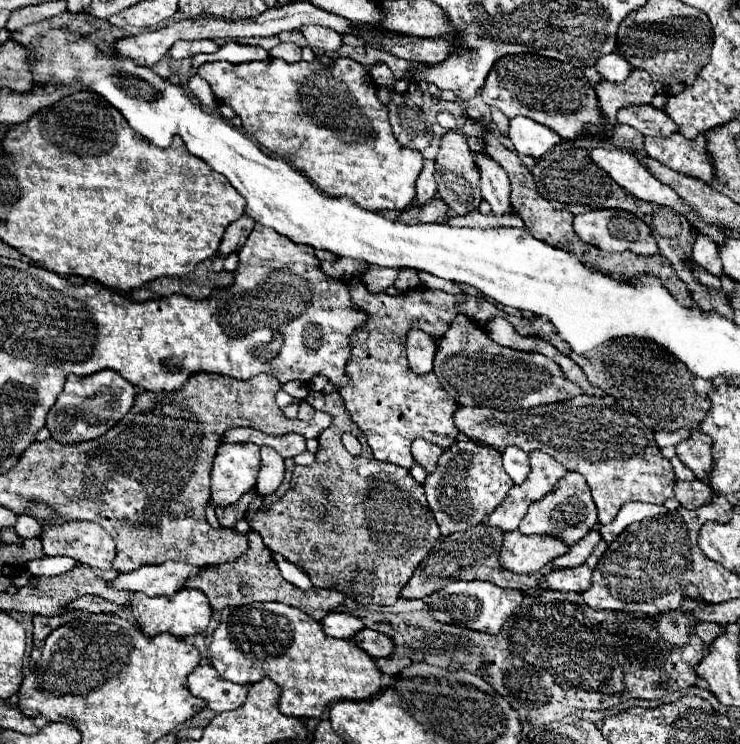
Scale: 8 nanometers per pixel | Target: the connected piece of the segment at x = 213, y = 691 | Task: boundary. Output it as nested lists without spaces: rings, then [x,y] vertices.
[[[198,665],[188,675],[188,687],[192,695],[204,699],[206,705],[216,713],[238,709],[248,695],[246,685],[236,685],[222,679],[212,665]]]

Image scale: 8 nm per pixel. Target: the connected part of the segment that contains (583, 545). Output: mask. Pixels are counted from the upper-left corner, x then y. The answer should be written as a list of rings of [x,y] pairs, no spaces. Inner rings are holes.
[[[596,529],[590,531],[584,539],[580,539],[576,545],[572,545],[572,551],[568,551],[566,555],[554,559],[552,561],[552,567],[554,569],[560,569],[560,567],[576,567],[576,565],[582,565],[588,559],[588,555],[592,553],[592,549],[600,543],[600,539],[602,537],[598,535]]]

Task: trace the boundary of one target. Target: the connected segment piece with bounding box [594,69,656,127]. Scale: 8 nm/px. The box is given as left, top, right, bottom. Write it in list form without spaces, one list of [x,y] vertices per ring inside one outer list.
[[[632,69],[628,79],[622,81],[622,83],[600,81],[594,89],[600,97],[602,113],[606,115],[606,125],[604,127],[616,125],[616,115],[622,107],[650,103],[654,93],[656,93],[650,75],[642,69]]]

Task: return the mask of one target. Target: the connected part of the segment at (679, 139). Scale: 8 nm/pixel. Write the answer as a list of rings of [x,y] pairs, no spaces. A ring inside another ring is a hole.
[[[680,133],[670,137],[646,137],[644,149],[648,157],[660,161],[662,165],[702,181],[712,181],[714,167],[710,157],[704,151],[706,137],[698,135],[698,139],[686,139]]]

